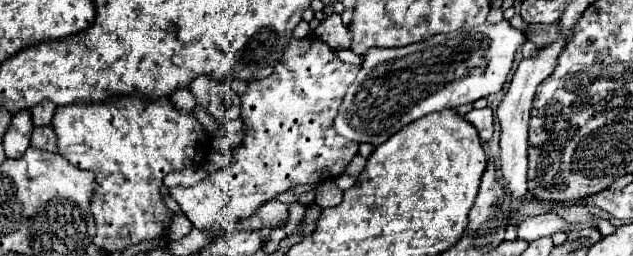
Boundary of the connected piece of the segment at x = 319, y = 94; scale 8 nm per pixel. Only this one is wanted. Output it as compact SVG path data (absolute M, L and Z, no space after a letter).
M291 39L287 51L283 53L283 61L275 67L275 73L261 81L251 81L241 95L241 119L247 125L247 133L233 157L231 165L207 175L201 183L193 187L173 187L169 189L169 197L173 197L185 217L193 223L195 229L207 231L213 237L229 235L239 231L245 219L253 217L255 211L277 195L297 187L297 185L317 185L327 179L327 171L335 167L335 177L345 173L349 161L357 155L359 143L347 141L333 129L333 119L337 117L339 105L343 101L343 93L355 81L361 65L349 65L337 59L335 51L327 47L321 39Z

